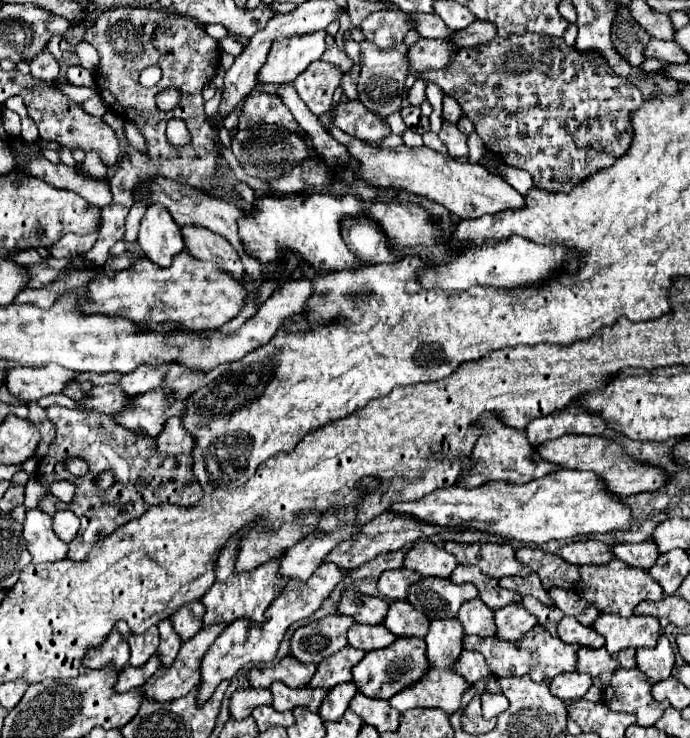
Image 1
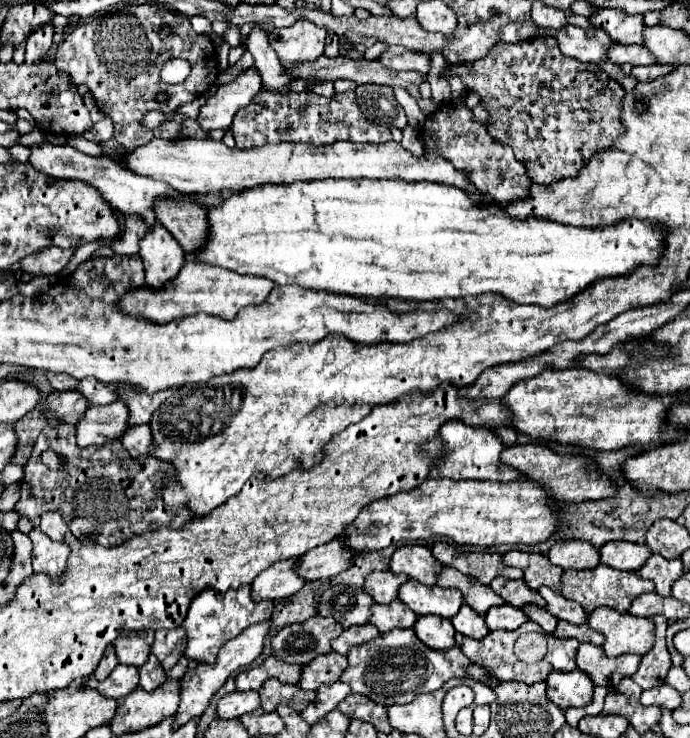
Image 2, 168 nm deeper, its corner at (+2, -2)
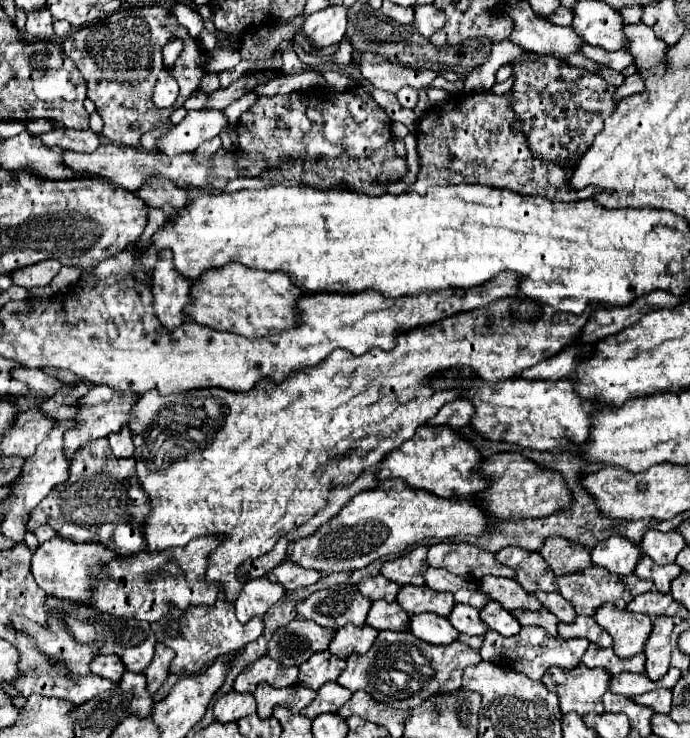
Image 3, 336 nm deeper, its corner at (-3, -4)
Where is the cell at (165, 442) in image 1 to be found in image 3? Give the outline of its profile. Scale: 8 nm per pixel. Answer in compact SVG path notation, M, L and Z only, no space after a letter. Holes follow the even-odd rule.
M126 426L122 432L118 432L118 434L114 434L114 436L108 436L112 452L114 452L116 456L120 456L120 458L130 458L130 456L132 456L132 450L134 450L134 446L132 446L132 434L130 434L128 430L130 430L130 428Z

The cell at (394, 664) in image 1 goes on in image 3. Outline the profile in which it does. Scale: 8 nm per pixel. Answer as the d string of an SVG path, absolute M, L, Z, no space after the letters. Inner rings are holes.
M382 630L366 654L354 652L346 658L346 668L338 676L338 684L350 692L366 690L374 700L394 708L416 708L434 694L458 690L464 668L478 662L482 662L478 650L462 644L460 640L454 640L448 646L436 646L418 640L412 632Z

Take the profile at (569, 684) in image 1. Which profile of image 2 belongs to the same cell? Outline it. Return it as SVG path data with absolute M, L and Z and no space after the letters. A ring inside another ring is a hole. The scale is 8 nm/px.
M581 670L573 672L551 672L547 682L547 696L553 700L559 708L569 708L569 706L587 706L593 696L593 682L587 674Z

